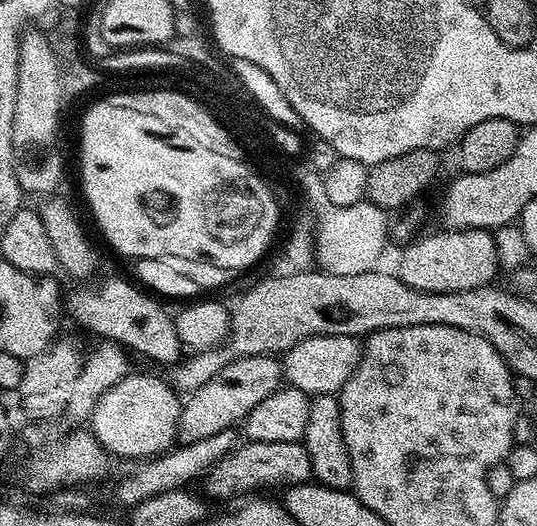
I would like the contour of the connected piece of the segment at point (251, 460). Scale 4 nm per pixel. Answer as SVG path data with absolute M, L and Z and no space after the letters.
M246 440L244 443L238 444L236 448L233 449L232 452L226 454L225 457L219 459L218 462L214 463L213 466L210 467L204 473L204 476L200 478L199 485L201 485L200 492L204 494L206 498L212 499L214 497L217 501L229 501L232 497L241 497L244 498L246 495L244 493L249 493L252 489L278 489L278 491L284 490L286 487L290 485L304 485L306 482L313 477L313 468L311 467L311 455L307 455L307 451L305 450L304 444L301 441L292 441L291 443L263 443L262 441L251 441Z

